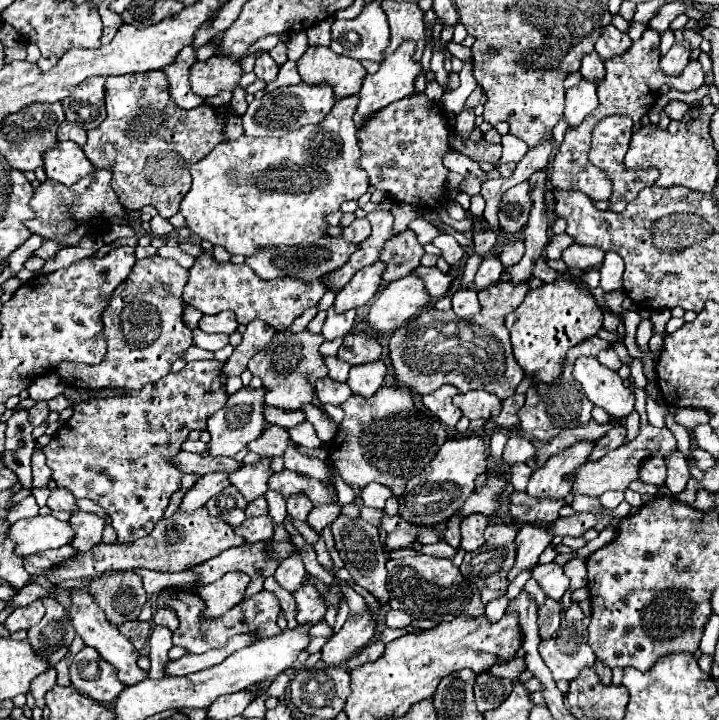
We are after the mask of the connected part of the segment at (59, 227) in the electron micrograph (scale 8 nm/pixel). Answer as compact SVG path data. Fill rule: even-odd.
M96 170L92 176L82 178L70 188L54 180L42 182L30 200L36 218L26 222L28 228L34 234L40 234L44 240L58 240L64 246L76 246L76 242L86 234L104 232L104 226L112 216L124 216L124 208L120 206L116 192L110 188L110 178L110 170Z

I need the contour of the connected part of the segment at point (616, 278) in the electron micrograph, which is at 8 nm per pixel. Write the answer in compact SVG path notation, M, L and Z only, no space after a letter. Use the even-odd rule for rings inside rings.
M608 252L606 258L602 260L600 266L600 286L604 292L612 290L622 290L622 272L624 272L624 262L618 254Z

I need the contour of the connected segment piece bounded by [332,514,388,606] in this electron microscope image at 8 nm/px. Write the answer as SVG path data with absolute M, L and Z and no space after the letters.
M338 516L332 522L332 534L336 540L336 548L340 552L340 558L344 560L344 568L350 572L352 580L366 588L382 606L386 606L388 602L388 590L386 590L386 558L384 558L384 550L378 538L378 530L370 524L366 524L362 518L358 520L350 520L348 516Z

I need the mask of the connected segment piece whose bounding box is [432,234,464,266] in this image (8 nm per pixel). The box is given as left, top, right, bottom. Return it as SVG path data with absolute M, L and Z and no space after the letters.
M438 234L434 240L432 240L432 244L436 246L436 248L440 248L440 252L442 252L442 258L452 266L452 264L456 264L462 256L464 256L464 248L456 242L456 238L454 236L450 236L450 234Z

